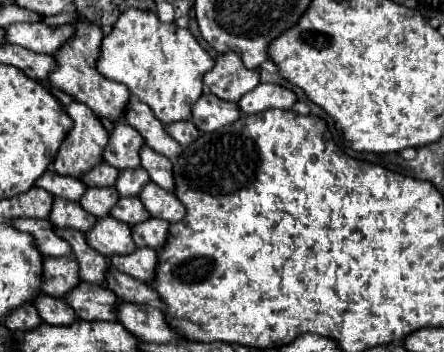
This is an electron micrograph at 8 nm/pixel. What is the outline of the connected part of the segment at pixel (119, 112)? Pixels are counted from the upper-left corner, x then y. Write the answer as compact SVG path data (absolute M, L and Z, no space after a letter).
M78 21L76 23L76 37L70 39L66 43L66 47L62 47L54 55L54 59L58 61L58 69L52 71L52 75L48 75L48 81L54 89L64 91L64 93L72 95L74 101L90 107L94 111L94 115L106 117L114 123L114 121L122 121L122 115L126 115L126 103L130 101L130 91L122 83L110 81L98 73L96 61L100 55L102 37L104 37L104 33L100 27L96 27L88 21Z

